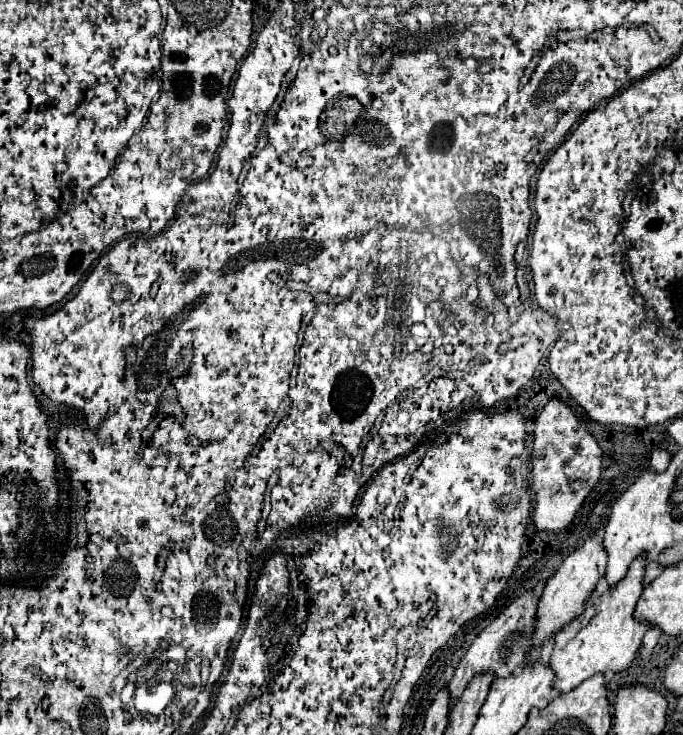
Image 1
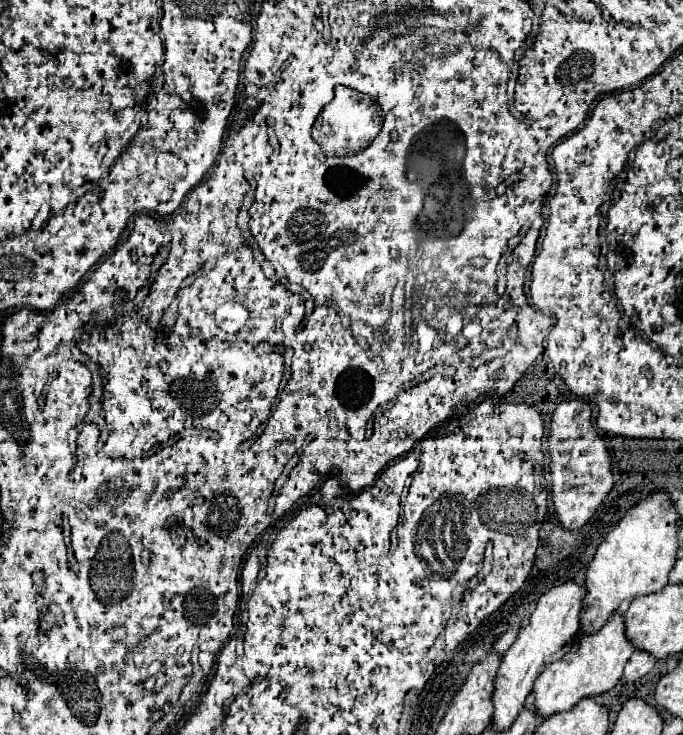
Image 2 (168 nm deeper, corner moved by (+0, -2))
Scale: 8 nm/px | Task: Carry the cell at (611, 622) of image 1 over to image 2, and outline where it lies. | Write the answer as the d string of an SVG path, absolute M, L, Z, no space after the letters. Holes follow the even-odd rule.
M615 612L605 622L605 626L593 634L579 634L573 650L565 654L561 660L549 664L545 672L535 680L535 708L537 714L547 718L551 714L571 710L581 698L597 696L611 690L619 678L623 676L623 668L631 658L635 646L625 638L625 622L623 614Z

